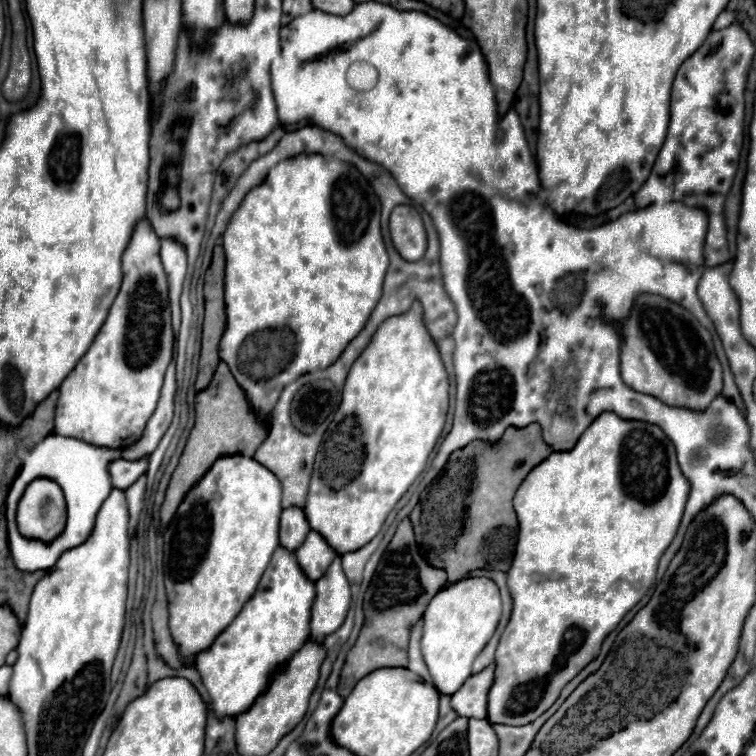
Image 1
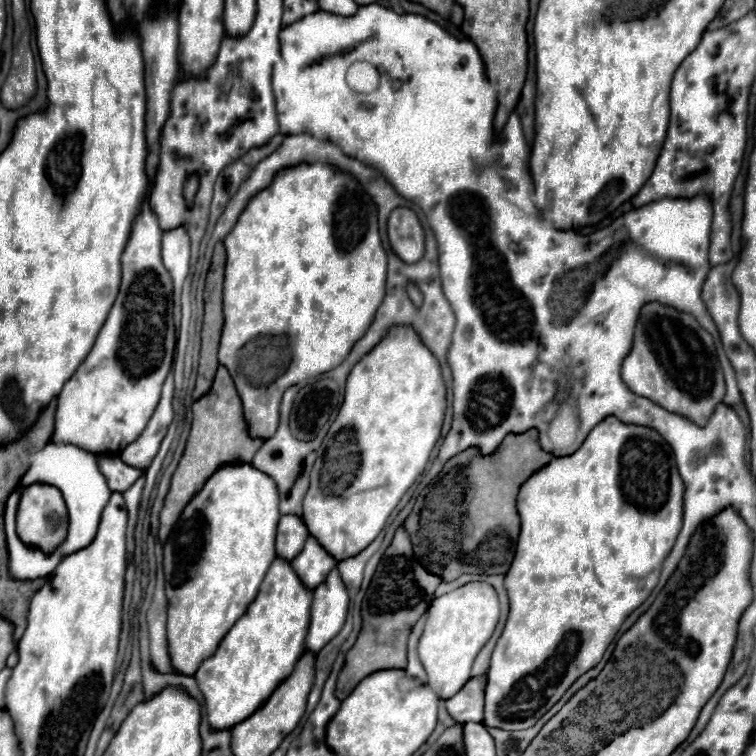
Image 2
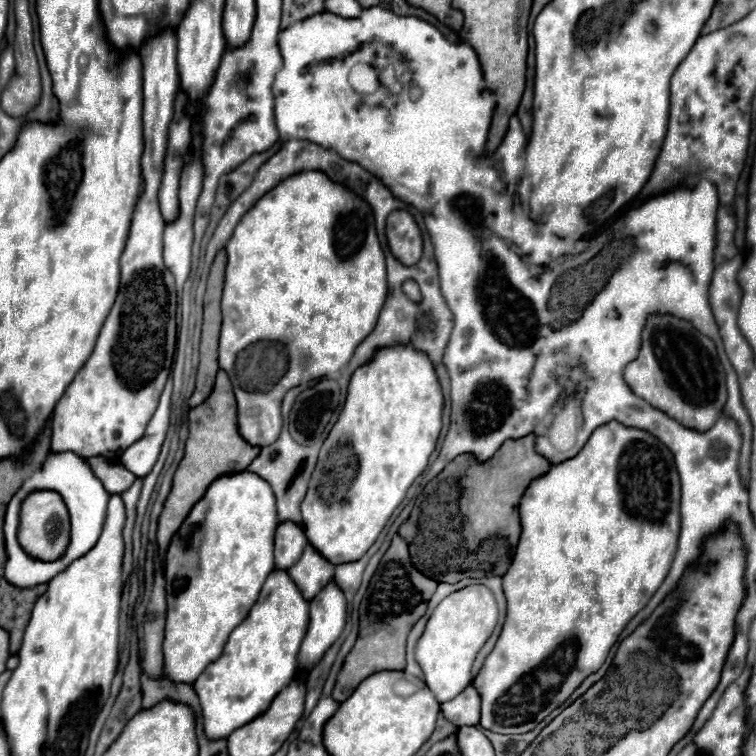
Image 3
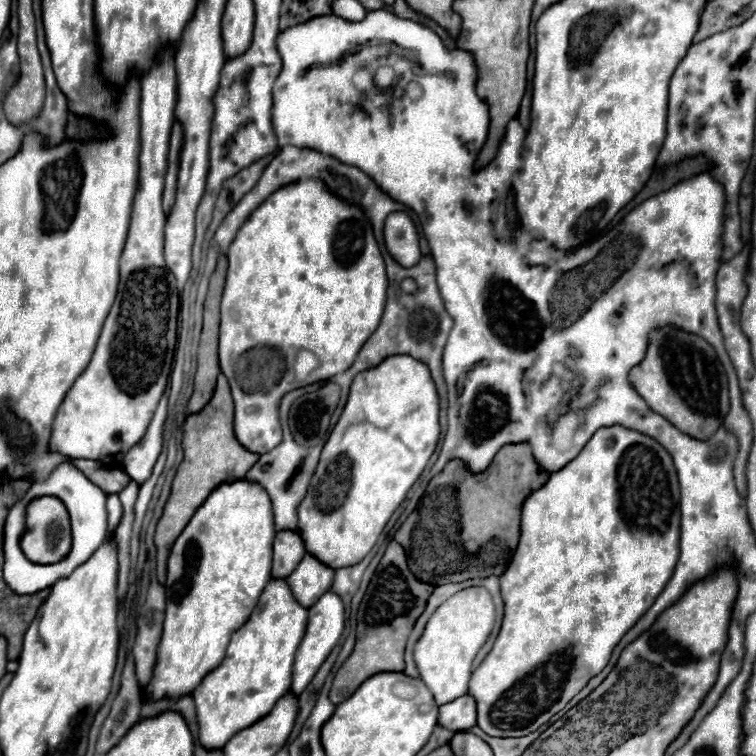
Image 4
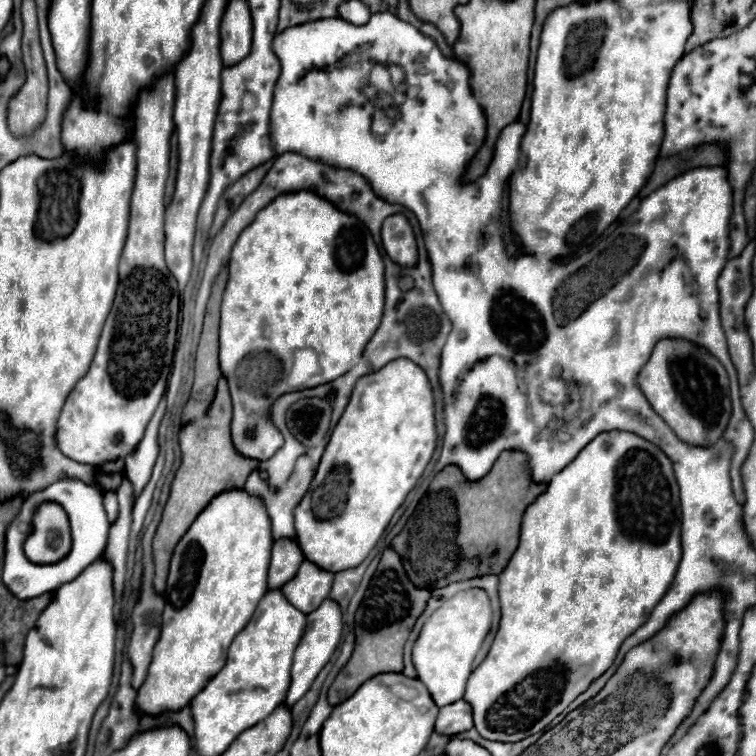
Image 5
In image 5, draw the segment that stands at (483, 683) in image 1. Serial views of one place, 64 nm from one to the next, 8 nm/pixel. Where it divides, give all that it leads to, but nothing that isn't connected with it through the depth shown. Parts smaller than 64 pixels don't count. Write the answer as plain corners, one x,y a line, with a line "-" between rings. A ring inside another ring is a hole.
456,700
454,704
442,706
438,712
438,720
434,724
434,730
440,734
460,734
474,726
472,718
472,706
466,700

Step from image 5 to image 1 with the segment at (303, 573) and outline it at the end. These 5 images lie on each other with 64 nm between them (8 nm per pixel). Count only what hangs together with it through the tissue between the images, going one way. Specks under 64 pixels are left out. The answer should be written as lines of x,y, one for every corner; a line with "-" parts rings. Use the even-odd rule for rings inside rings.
310,530
302,548
298,548
298,560
302,560
302,568
306,568
306,576
310,576
310,580
314,582
318,580
318,576
322,576
322,572
326,572
334,556
336,556
334,550
316,530

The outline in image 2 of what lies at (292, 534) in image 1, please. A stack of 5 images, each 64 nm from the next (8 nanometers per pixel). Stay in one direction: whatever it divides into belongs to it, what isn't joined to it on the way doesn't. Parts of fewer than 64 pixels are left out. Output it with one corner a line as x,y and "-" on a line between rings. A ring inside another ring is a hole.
284,514
278,522
278,534
276,534
276,552
282,552
286,560
294,560
294,556
300,552
308,538
308,528
300,516

